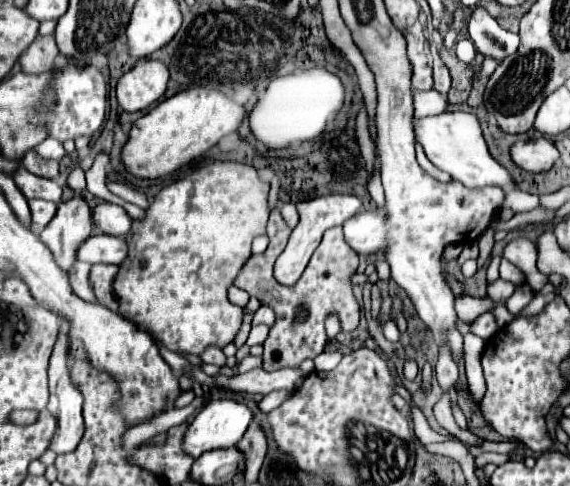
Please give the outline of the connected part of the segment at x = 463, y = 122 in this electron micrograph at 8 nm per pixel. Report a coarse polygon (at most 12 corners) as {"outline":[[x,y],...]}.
{"outline":[[467,111],[413,119],[429,161],[465,187],[513,187]]}

